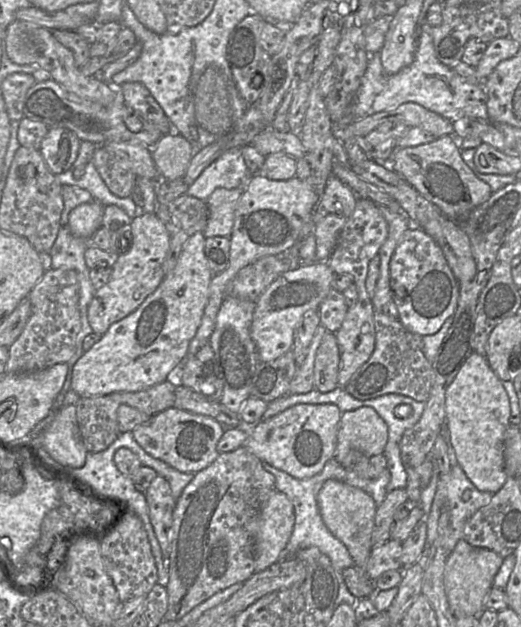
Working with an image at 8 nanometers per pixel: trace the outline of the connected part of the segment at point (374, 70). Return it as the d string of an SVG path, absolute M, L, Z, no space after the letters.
M424 22L419 30L413 62L395 74L387 73L381 64L380 52L370 54L366 71L352 102L352 120L392 110L413 102L454 122L461 118L487 120L487 93L482 85L472 84L435 56L431 26Z

